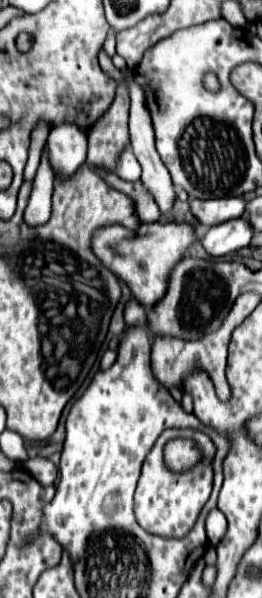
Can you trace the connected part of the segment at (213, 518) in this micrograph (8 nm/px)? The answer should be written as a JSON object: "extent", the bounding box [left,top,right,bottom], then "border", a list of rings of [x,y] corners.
{"extent":[206,508,228,546],"border":[[[214,508],[206,518],[206,532],[212,546],[216,546],[222,540],[222,536],[226,534],[226,526],[228,526],[226,516],[218,508]]]}

